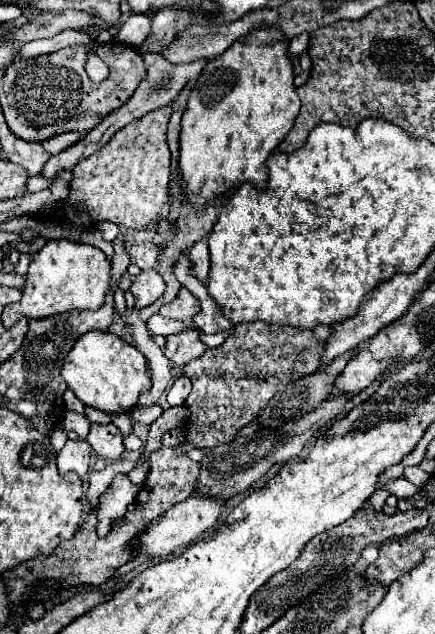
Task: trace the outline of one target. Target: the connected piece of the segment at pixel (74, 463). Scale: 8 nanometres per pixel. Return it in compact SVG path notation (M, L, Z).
M67 440L65 448L57 452L57 466L61 474L77 472L83 478L89 470L89 460L91 460L91 446L87 444L87 440L79 442Z

